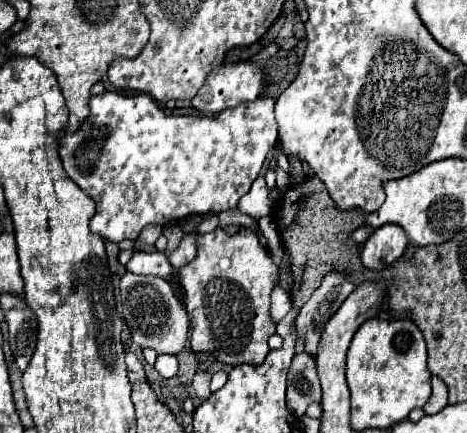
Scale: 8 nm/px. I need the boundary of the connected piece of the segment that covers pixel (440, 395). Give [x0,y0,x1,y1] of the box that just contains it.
[424,376,448,414]

